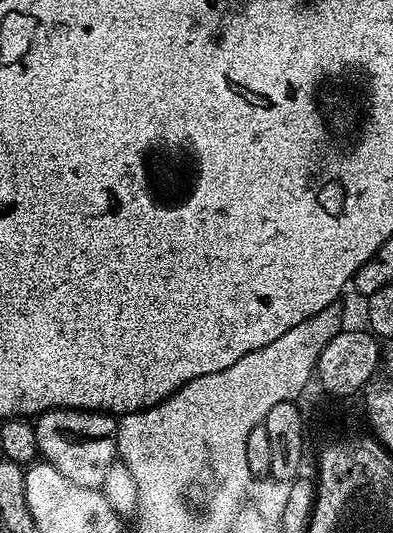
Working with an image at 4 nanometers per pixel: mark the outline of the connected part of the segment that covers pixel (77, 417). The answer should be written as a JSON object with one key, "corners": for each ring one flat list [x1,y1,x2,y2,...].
{"corners":[[55,408,51,412,44,412,33,425,38,455,46,463,65,474,69,482,77,482,77,486,102,489,109,470,117,463,119,454,119,426,116,417,106,412,78,412,72,408]]}

